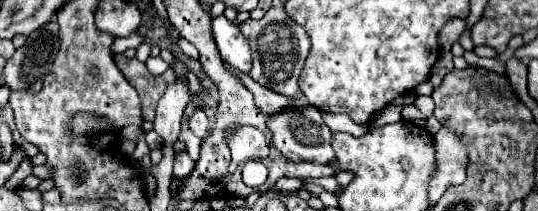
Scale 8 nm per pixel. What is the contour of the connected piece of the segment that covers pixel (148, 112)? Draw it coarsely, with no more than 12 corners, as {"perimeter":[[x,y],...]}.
{"perimeter":[[137,58],[115,64],[141,98],[143,120],[153,120],[169,82],[155,80]]}

